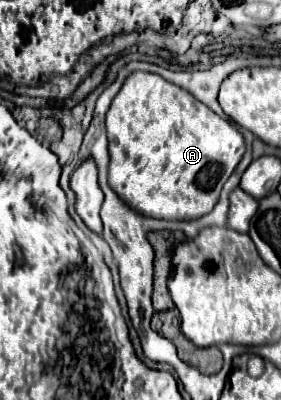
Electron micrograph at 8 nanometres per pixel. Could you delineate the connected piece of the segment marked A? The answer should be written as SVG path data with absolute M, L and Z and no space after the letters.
M134 71L126 77L108 109L106 129L110 149L108 183L114 185L116 193L132 209L156 219L188 221L210 213L218 201L224 181L232 175L244 155L244 137L228 119L216 115L192 93L156 73Z

